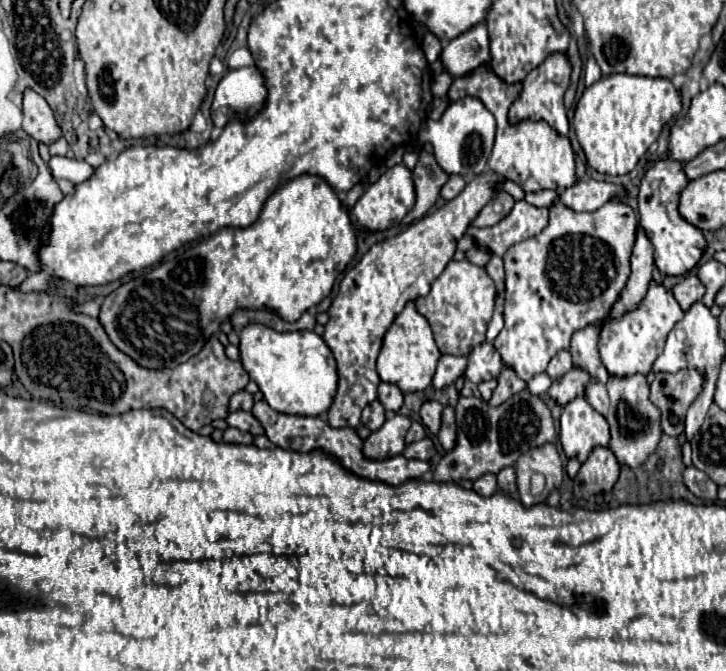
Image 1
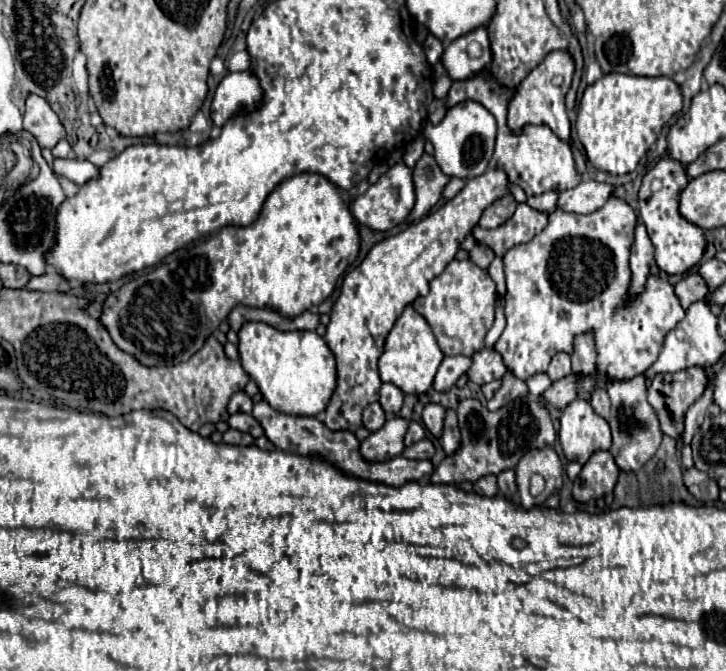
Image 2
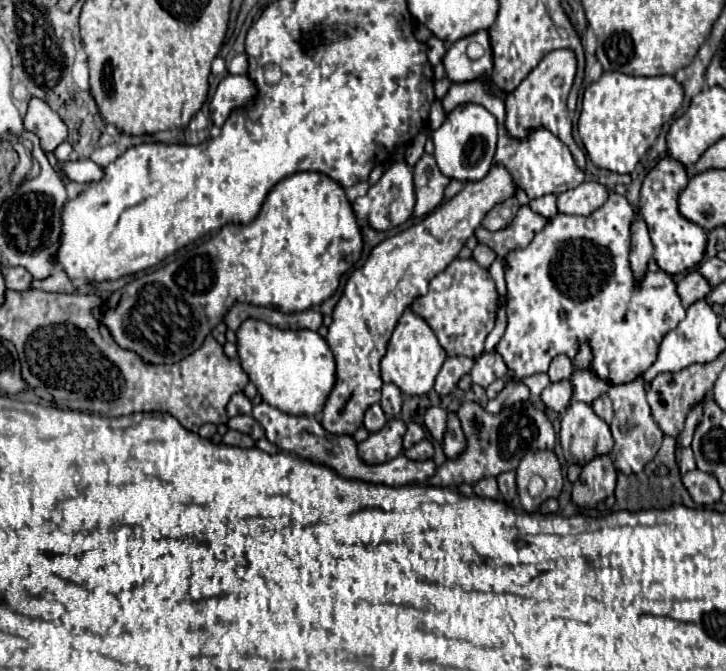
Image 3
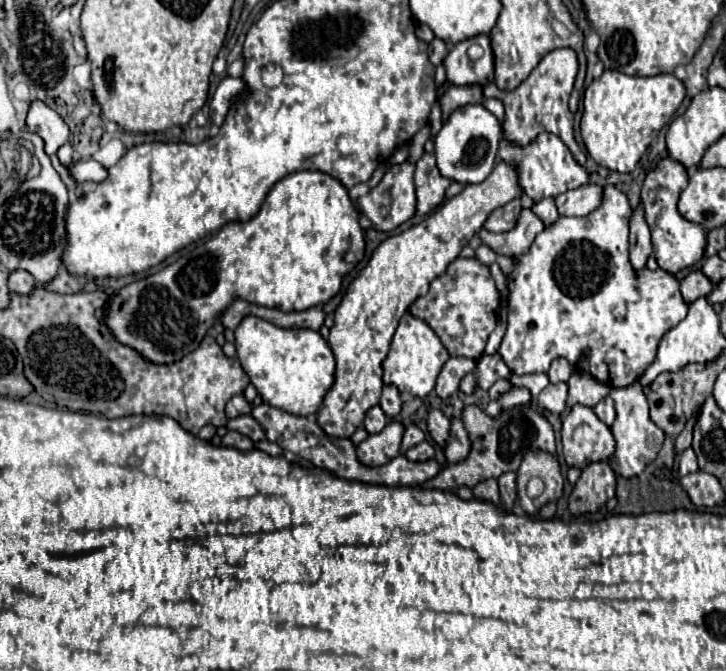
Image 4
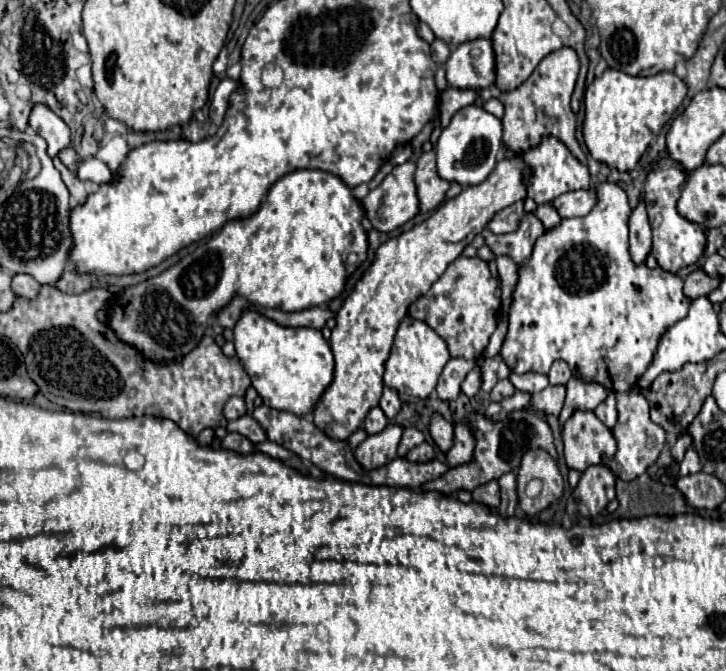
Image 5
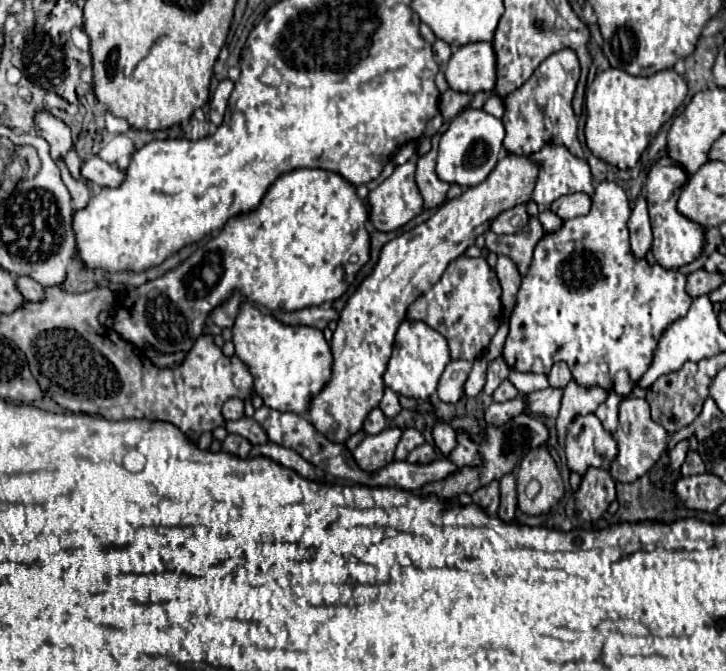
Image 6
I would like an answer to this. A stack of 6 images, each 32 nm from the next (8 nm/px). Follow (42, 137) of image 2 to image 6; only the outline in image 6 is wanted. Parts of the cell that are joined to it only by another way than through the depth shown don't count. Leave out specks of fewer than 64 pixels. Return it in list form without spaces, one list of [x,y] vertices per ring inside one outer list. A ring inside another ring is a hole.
[[[38,110],[34,114],[34,130],[50,144],[50,156],[54,160],[62,158],[72,148],[70,128],[60,118],[46,110]]]

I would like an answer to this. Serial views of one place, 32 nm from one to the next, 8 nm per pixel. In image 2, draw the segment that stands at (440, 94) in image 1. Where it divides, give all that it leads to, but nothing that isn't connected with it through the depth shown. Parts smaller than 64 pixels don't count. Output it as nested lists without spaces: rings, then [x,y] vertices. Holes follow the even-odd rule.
[[[447,74],[435,79],[433,83],[433,94],[435,98],[443,99],[446,97],[450,87],[452,85],[452,80]]]

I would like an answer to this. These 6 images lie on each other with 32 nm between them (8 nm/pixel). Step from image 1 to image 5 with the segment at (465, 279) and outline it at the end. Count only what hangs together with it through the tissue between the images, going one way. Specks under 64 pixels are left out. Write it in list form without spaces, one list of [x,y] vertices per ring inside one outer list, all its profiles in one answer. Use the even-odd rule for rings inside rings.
[[[456,258],[446,272],[432,284],[426,296],[420,296],[410,308],[412,318],[426,322],[448,346],[452,358],[478,360],[496,330],[500,308],[500,288],[490,274],[488,264],[480,258]]]

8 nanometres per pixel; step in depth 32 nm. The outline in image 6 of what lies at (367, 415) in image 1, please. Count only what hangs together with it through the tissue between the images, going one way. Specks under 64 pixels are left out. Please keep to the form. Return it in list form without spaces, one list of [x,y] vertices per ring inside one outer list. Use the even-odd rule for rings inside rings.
[[[374,408],[374,410],[368,414],[366,422],[364,422],[366,434],[380,434],[386,426],[388,426],[388,418],[382,414],[380,408]]]

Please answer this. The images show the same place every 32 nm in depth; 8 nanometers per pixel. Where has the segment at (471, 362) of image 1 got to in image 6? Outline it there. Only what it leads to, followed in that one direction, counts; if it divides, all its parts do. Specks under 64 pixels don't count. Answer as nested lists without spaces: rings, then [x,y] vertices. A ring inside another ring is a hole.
[[[490,362],[488,370],[486,370],[486,384],[484,384],[484,392],[486,392],[486,394],[492,394],[500,382],[502,382],[502,380],[500,380],[500,376],[496,374],[496,366]]]

